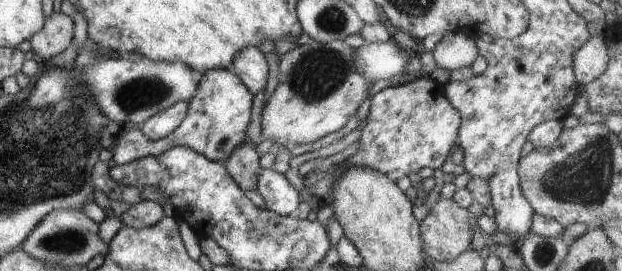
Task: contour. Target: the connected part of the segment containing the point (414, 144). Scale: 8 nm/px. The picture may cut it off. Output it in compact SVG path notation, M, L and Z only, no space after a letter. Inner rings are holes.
M417 77L408 84L385 88L373 94L369 116L364 121L365 127L361 129L361 138L357 141L359 150L329 170L316 167L307 174L304 182L308 183L312 194L320 203L331 205L334 189L350 167L376 171L395 183L423 168L434 171L441 169L458 141L461 123L459 112L449 103L444 91L444 85L436 80Z

